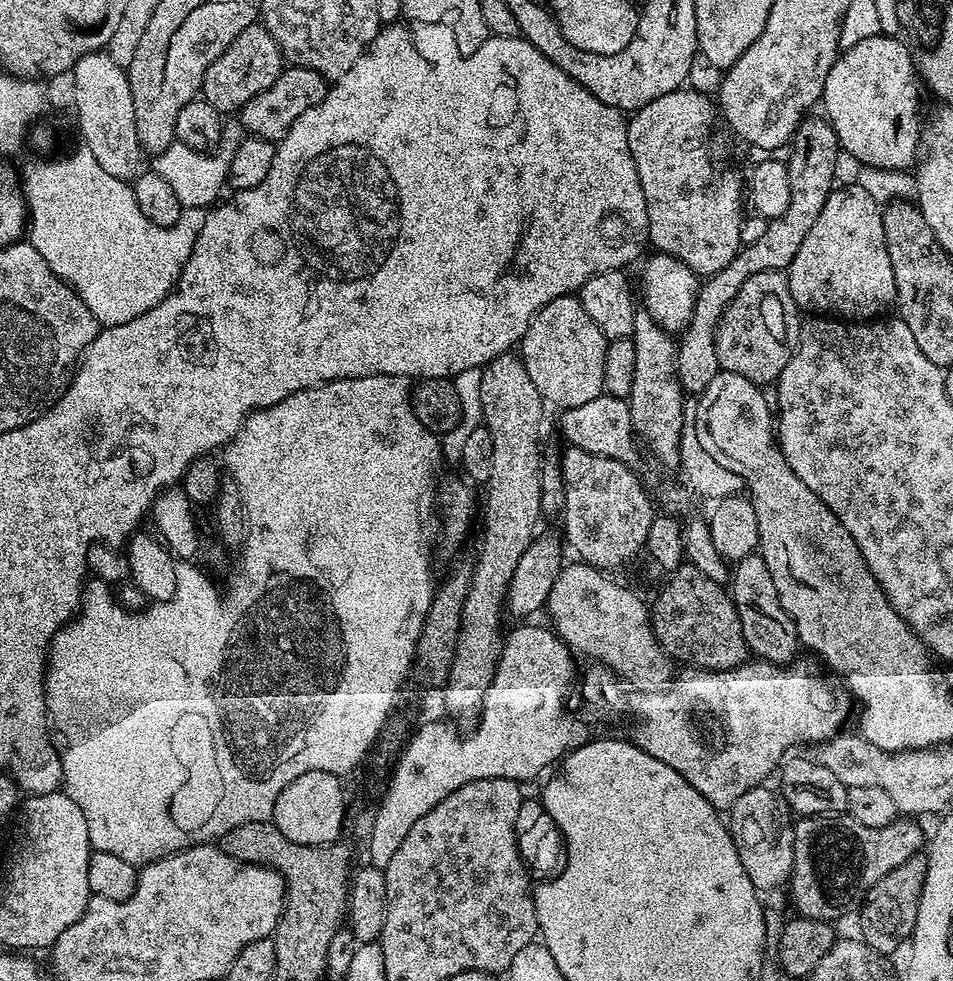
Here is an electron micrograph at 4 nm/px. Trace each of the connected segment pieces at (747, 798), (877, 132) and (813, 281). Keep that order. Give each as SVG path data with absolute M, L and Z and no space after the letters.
M764 784L752 787L732 804L728 815L729 832L751 884L763 891L785 887L793 870L794 820L783 795Z
M883 34L875 36L874 38L862 38L862 42L858 42L856 46L850 46L849 48L843 49L843 51L841 51L839 55L837 55L834 66L830 66L830 74L826 74L826 86L824 87L824 94L822 97L822 109L824 108L825 112L823 112L823 115L826 117L828 123L832 125L832 129L834 130L834 134L838 138L841 149L843 149L843 151L847 153L847 155L849 152L849 154L857 160L857 165L863 166L865 168L885 168L885 170L887 170L888 172L904 172L905 170L908 170L908 167L910 167L909 169L911 169L913 165L917 163L918 149L921 147L922 144L922 112L920 116L920 88L922 92L922 84L921 81L918 79L917 65L914 63L914 58L912 62L912 56L910 53L908 53L907 46L904 45L902 41L900 41L900 38L897 38L896 36L885 36Z
M852 182L845 188L840 186L833 187L832 193L826 198L826 206L822 206L822 214L818 214L818 222L814 222L814 230L810 230L810 234L806 234L806 242L802 242L798 254L794 254L792 263L786 269L788 277L788 285L790 286L790 294L794 298L796 307L808 314L835 314L840 318L847 318L852 322L868 322L873 318L879 317L889 307L890 309L896 302L896 287L894 286L894 266L890 266L890 254L886 250L886 234L884 233L884 214L882 206L874 198L870 198L870 194L866 194L866 190L862 190L862 186L858 182Z

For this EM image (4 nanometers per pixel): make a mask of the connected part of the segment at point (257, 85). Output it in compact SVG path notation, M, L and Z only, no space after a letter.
M260 22L251 24L242 30L242 34L238 34L238 38L234 38L234 42L230 42L230 46L226 46L222 54L218 54L218 58L214 58L214 62L210 62L204 75L202 99L210 102L210 106L222 114L239 113L246 102L250 102L250 98L262 94L262 90L270 90L285 67L284 56L270 30L266 30Z

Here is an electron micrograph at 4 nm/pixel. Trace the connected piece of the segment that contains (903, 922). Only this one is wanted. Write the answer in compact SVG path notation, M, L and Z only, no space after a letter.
M917 854L906 858L902 866L894 866L864 896L859 905L860 932L865 944L874 952L892 954L911 937L918 915L919 899L922 898L923 883L926 882L927 855Z

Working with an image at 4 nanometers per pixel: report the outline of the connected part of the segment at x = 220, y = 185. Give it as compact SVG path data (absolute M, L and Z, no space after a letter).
M233 122L229 128L227 125L222 132L222 148L225 148L226 152L201 150L179 142L173 142L170 146L166 146L166 150L155 153L153 160L156 161L153 164L151 161L151 171L157 172L172 187L174 194L178 194L181 209L207 209L221 199L220 191L226 188L228 184L228 163L232 161L232 153L235 152L241 139L241 125Z

